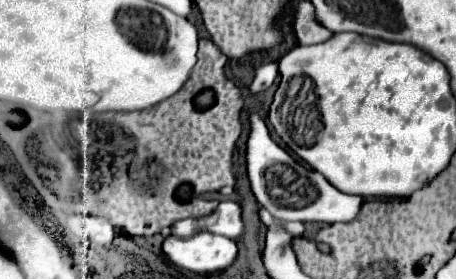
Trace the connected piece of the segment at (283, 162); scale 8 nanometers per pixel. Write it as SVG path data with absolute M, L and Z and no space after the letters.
M258 114L250 116L250 138L246 144L246 166L248 178L252 184L252 192L260 206L270 210L276 218L282 220L298 220L298 222L352 222L364 198L352 196L336 190L320 172L312 170L306 172L300 162L296 162L284 148L280 148L268 134L264 120Z

